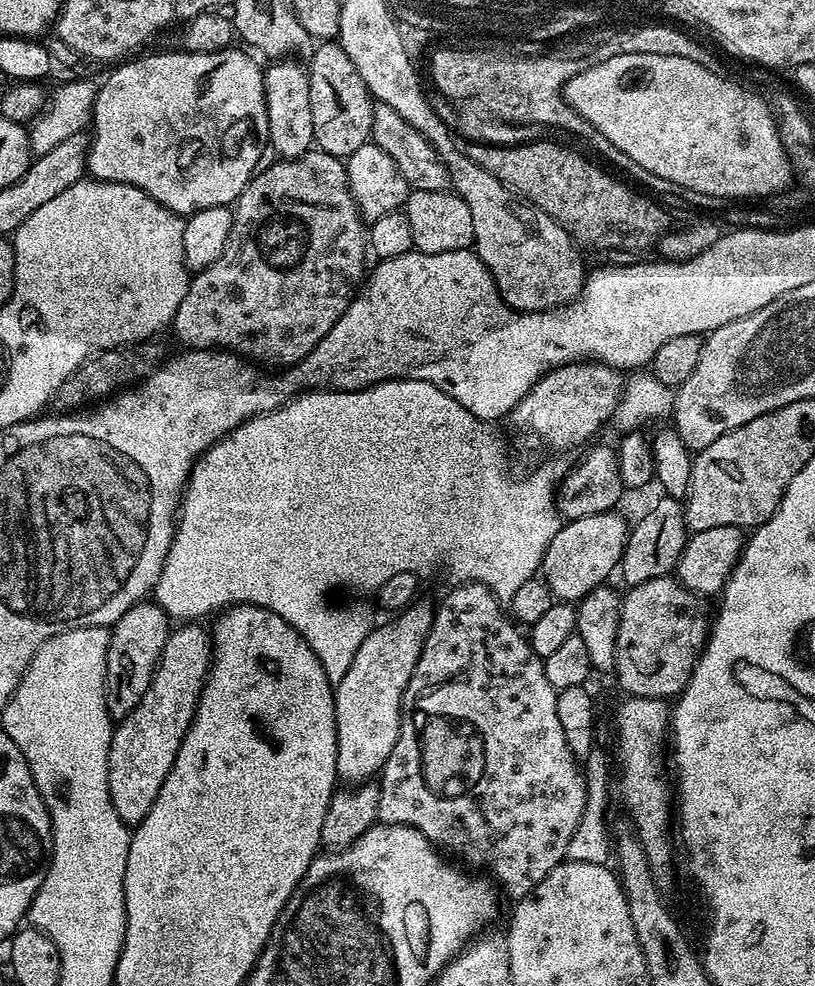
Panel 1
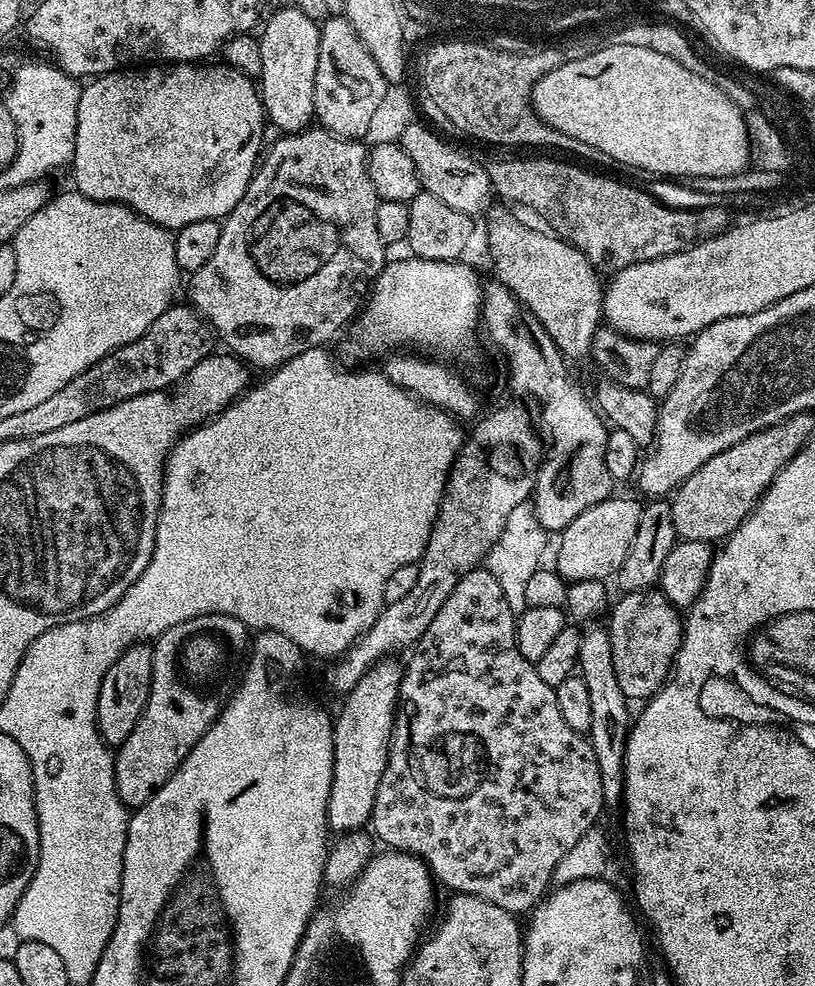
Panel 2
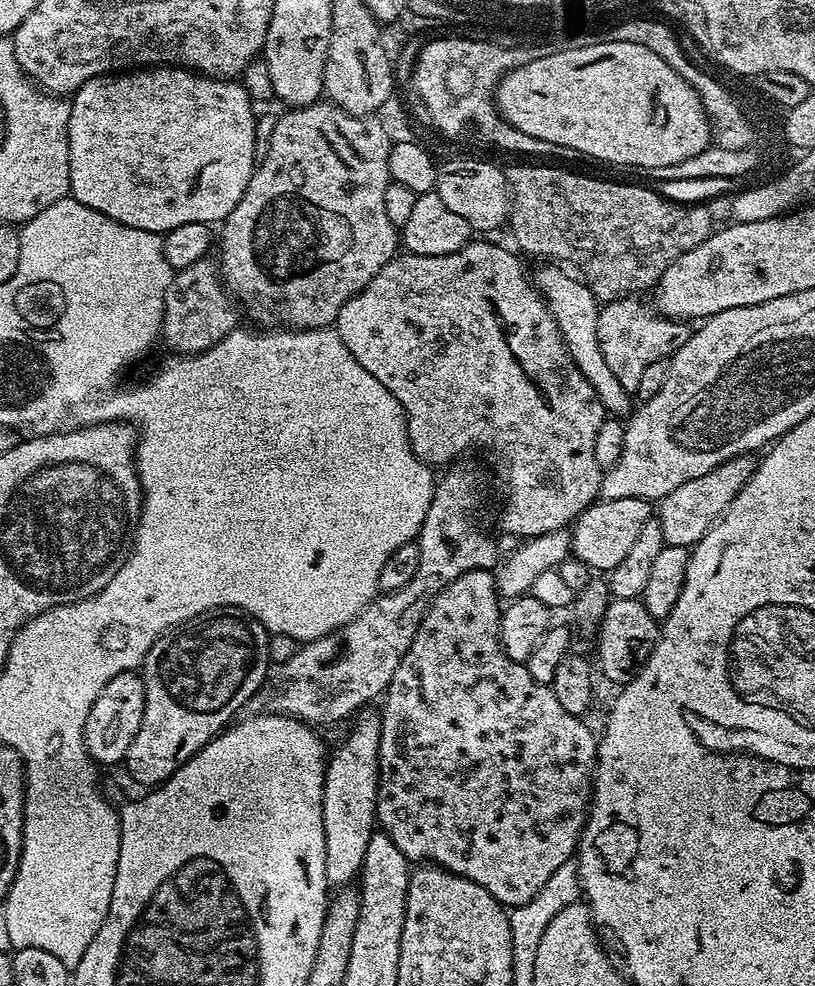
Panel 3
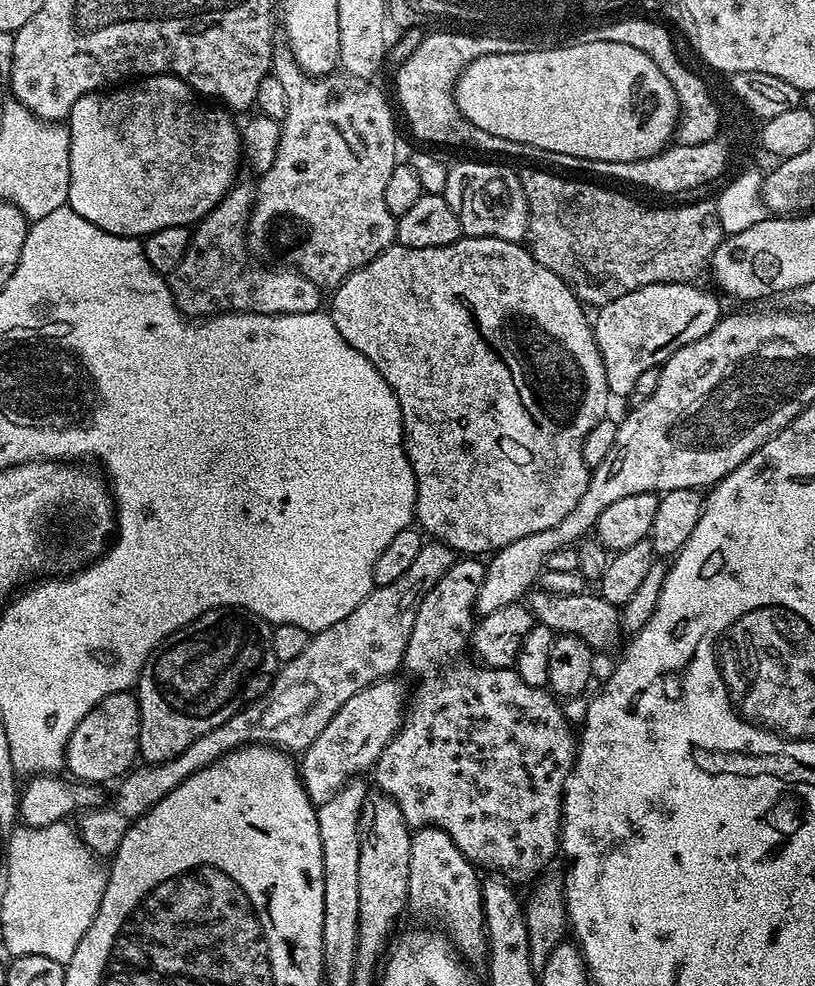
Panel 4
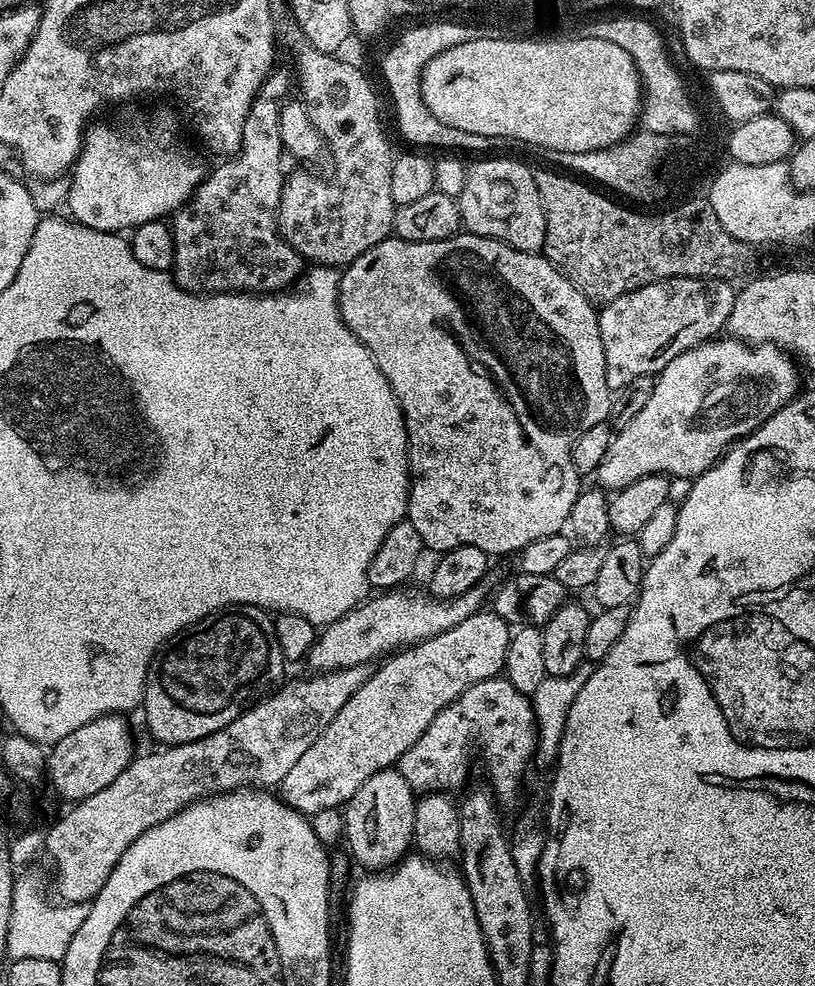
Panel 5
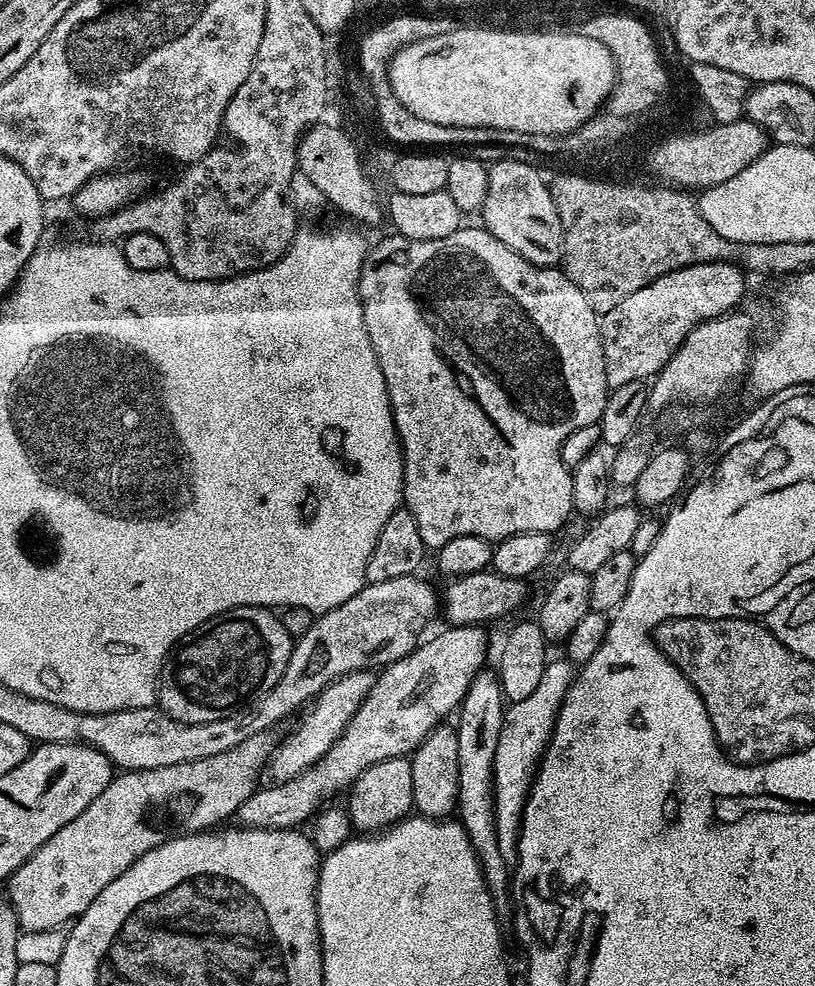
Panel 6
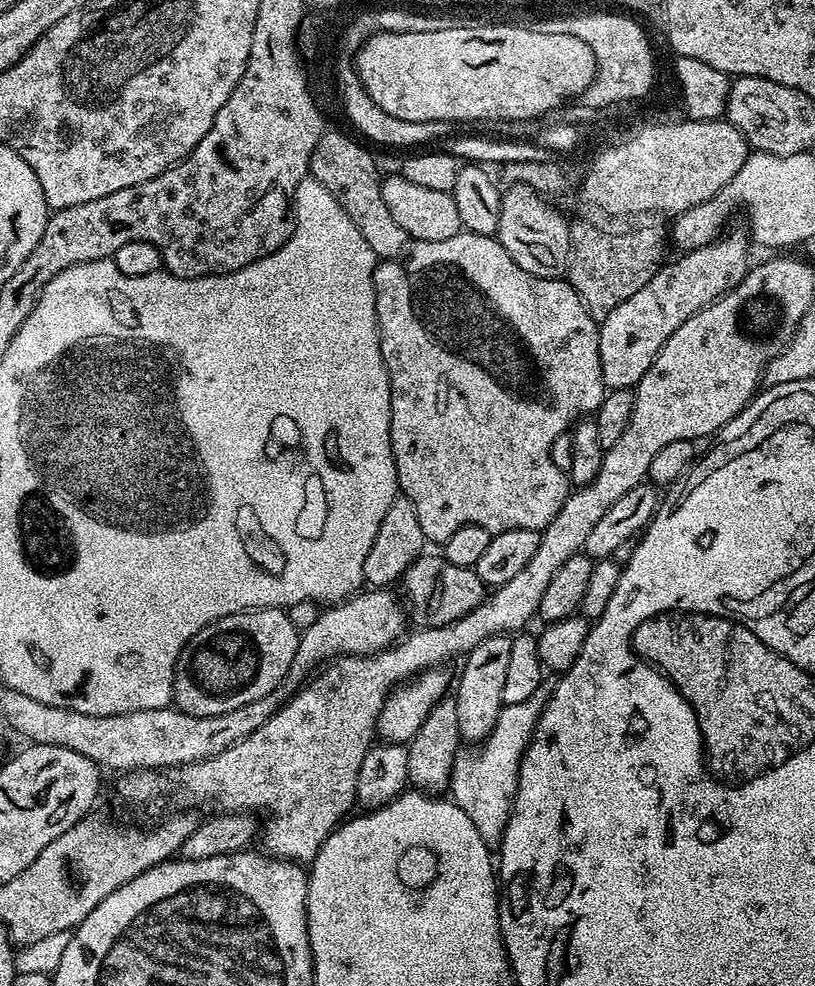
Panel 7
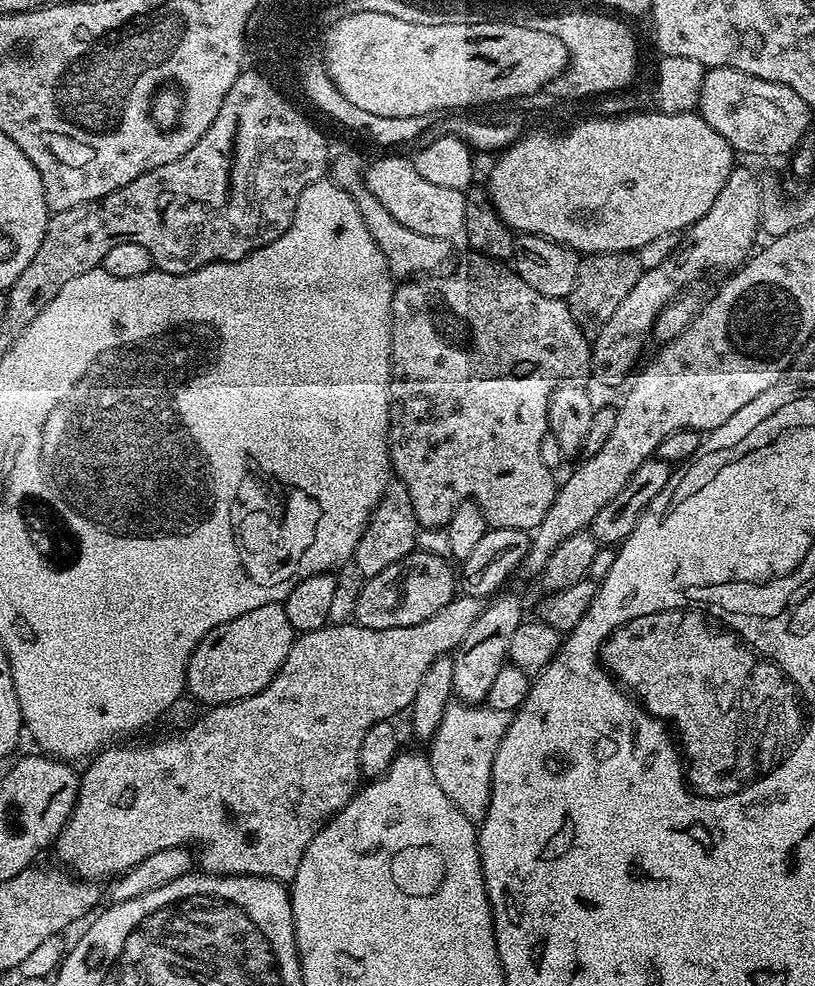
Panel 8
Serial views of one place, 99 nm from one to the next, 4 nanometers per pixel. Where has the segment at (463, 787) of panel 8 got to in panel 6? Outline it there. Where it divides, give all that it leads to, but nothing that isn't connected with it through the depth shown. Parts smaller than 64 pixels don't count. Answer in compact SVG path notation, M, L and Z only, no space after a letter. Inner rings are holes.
M567 658L549 659L546 670L542 670L538 687L527 698L522 698L522 702L509 703L504 713L504 725L492 767L492 792L496 795L494 834L498 836L498 850L502 850L502 858L510 866L515 865L518 858L520 823L528 794L532 790L544 749L548 747L548 739L556 728L562 702L576 681L577 671L577 665Z

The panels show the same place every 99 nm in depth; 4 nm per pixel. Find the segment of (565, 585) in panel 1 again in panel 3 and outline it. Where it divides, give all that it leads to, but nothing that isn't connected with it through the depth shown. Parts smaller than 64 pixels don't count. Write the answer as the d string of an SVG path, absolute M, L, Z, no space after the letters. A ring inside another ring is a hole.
M637 496L617 500L597 499L571 525L571 555L581 560L593 573L607 574L614 566L618 566L618 562L622 562L622 558L626 558L628 551L634 547L642 526L646 526L646 522L653 519L653 516L653 505Z

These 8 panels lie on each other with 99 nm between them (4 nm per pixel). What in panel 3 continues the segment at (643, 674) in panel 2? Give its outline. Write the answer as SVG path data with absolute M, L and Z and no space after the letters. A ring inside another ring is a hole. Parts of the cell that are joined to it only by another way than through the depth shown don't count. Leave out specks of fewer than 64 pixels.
M643 599L612 600L594 637L597 660L595 663L598 665L599 675L601 672L610 683L616 684L615 686L627 684L640 665L650 658L658 637L660 624L646 610Z

